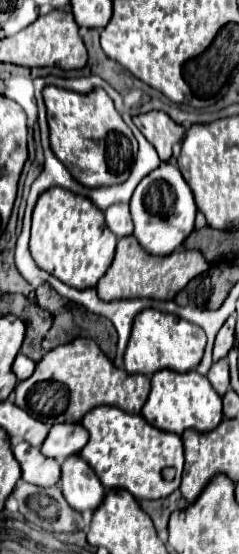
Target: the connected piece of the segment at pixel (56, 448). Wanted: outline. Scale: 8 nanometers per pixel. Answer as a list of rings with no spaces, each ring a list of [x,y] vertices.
[[[55,424],[43,440],[41,452],[43,456],[63,462],[67,456],[81,452],[87,440],[89,432],[83,428],[83,424]]]

